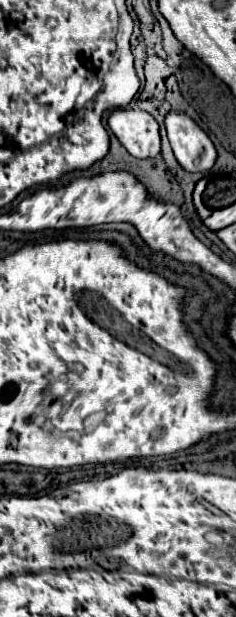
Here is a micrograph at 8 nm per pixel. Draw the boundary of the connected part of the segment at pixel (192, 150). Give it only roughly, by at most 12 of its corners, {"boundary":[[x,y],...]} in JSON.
{"boundary":[[168,114],[168,140],[186,172],[208,172],[216,148],[186,114]]}

